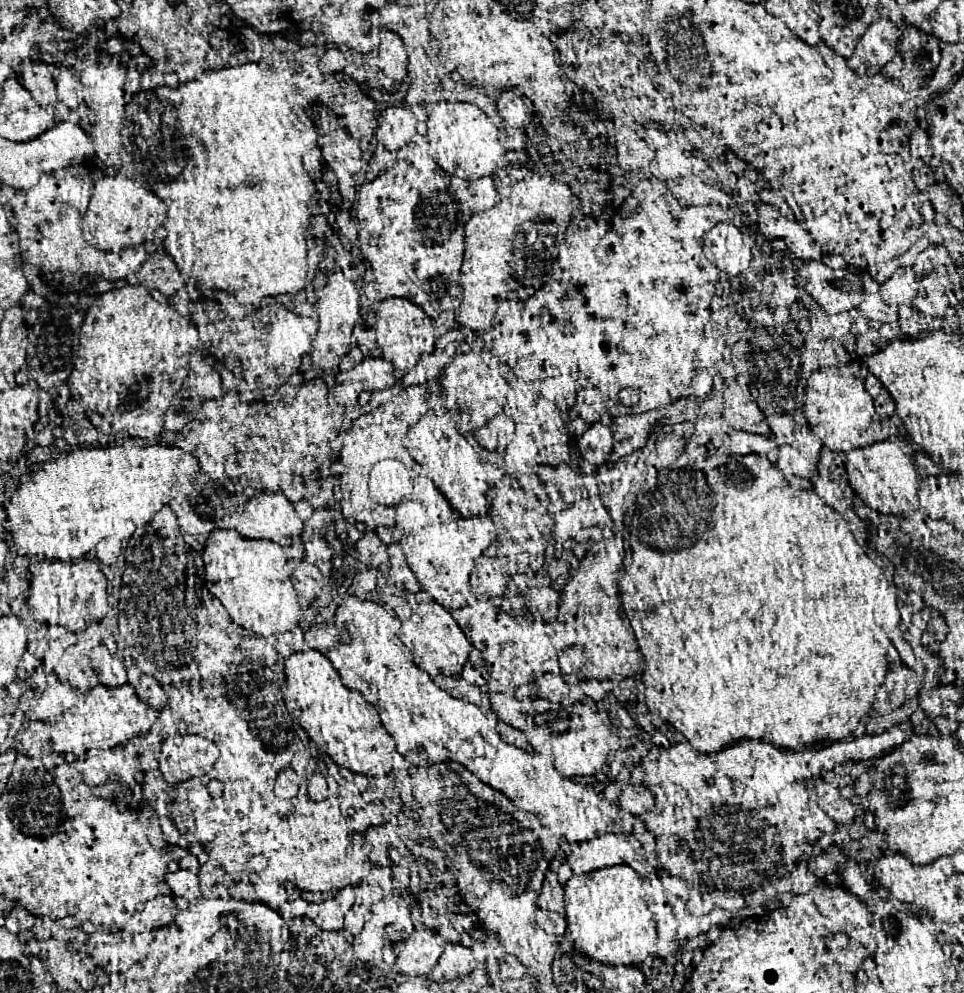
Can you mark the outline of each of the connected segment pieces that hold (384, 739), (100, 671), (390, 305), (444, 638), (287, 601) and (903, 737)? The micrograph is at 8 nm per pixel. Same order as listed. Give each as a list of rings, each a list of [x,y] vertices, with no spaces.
[[[318,650],[294,652],[284,660],[284,700],[300,710],[300,724],[304,732],[320,744],[330,758],[356,774],[388,776],[392,774],[392,754],[396,750],[392,736],[384,730],[378,712],[358,692],[344,686],[332,662]]]
[[[94,646],[92,652],[90,652],[90,662],[92,662],[92,668],[94,672],[98,674],[98,680],[100,684],[104,686],[118,686],[126,680],[126,672],[124,672],[124,666],[120,662],[118,656],[112,656],[104,646]]]
[[[404,298],[380,300],[376,308],[374,332],[376,332],[376,348],[382,354],[382,358],[386,358],[386,362],[390,362],[400,370],[414,368],[422,354],[428,354],[434,350],[434,342],[436,342],[432,320],[428,318],[428,314],[420,306]]]
[[[432,600],[412,608],[412,616],[402,622],[400,640],[412,650],[414,664],[430,678],[462,674],[462,666],[466,662],[468,650],[472,648],[472,644],[462,634],[462,630],[456,626],[452,616],[440,604]]]
[[[216,528],[201,549],[204,576],[210,594],[226,608],[230,620],[248,632],[272,636],[299,624],[303,618],[297,591],[284,574],[286,556],[280,546],[264,540],[248,540],[234,530]]]
[[[888,724],[884,732],[880,734],[864,734],[860,738],[854,738],[854,740],[838,740],[838,742],[832,742],[820,750],[814,750],[814,752],[788,752],[788,750],[782,750],[774,744],[768,744],[768,742],[758,742],[758,740],[742,740],[742,742],[734,742],[730,746],[724,746],[722,750],[718,752],[710,752],[710,754],[700,754],[696,752],[690,744],[672,744],[672,748],[650,748],[648,754],[642,758],[642,768],[646,772],[646,788],[654,794],[654,810],[648,810],[646,814],[642,814],[642,822],[646,826],[646,830],[656,838],[656,856],[660,856],[660,868],[666,870],[670,876],[676,876],[676,878],[682,878],[686,882],[690,882],[692,886],[698,886],[698,884],[710,884],[718,890],[732,890],[732,892],[742,892],[742,894],[748,894],[764,884],[770,884],[770,882],[776,882],[780,878],[786,878],[796,866],[798,862],[806,860],[808,854],[812,852],[812,846],[816,844],[818,838],[826,836],[826,834],[832,834],[836,832],[836,826],[834,820],[822,812],[806,794],[806,788],[804,788],[804,782],[808,776],[818,776],[822,772],[828,772],[832,770],[836,764],[840,762],[848,762],[848,760],[870,760],[870,758],[876,758],[876,756],[882,756],[884,752],[900,746],[902,742],[906,742],[910,736],[912,736],[912,726],[910,724]]]

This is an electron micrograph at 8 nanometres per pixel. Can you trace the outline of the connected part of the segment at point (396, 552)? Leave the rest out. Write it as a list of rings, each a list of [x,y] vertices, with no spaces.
[[[396,542],[388,544],[388,556],[390,556],[390,568],[388,568],[388,580],[392,580],[398,588],[404,588],[408,592],[418,592],[420,586],[408,568],[404,554]]]

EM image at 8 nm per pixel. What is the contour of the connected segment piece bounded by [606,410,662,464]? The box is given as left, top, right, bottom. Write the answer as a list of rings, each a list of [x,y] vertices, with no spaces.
[[[642,412],[642,414],[620,414],[614,416],[610,422],[610,430],[612,430],[612,450],[606,458],[606,464],[616,462],[628,454],[632,454],[634,450],[638,450],[640,446],[644,446],[650,428],[654,426],[654,422],[660,418],[660,412]]]

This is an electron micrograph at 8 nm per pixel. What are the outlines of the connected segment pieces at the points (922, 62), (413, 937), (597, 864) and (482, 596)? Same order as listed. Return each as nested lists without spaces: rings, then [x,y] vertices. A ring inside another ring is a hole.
[[[906,26],[902,30],[900,42],[902,56],[902,76],[900,84],[906,90],[922,90],[930,86],[938,66],[940,66],[940,40],[932,34],[918,30],[916,26]]]
[[[414,930],[396,958],[394,970],[402,976],[428,976],[442,952],[444,940],[434,930]]]
[[[616,832],[594,834],[594,838],[578,842],[566,856],[566,862],[574,874],[586,874],[614,864],[626,864],[640,876],[644,876],[646,872],[644,856],[638,844],[630,842],[624,834]]]
[[[482,556],[476,562],[476,570],[470,574],[470,586],[478,600],[490,600],[502,596],[510,582],[510,576],[504,570],[504,564],[498,558]]]

